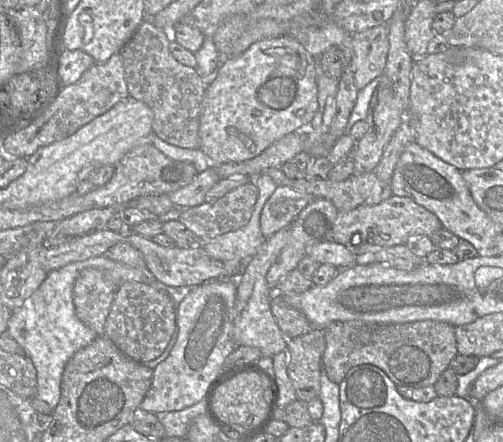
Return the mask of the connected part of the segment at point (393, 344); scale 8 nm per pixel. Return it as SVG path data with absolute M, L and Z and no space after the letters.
M360 320L333 322L323 329L326 341L323 369L337 384L352 367L372 364L383 370L395 385L409 388L434 386L458 354L454 328L449 323L436 320L389 324Z

